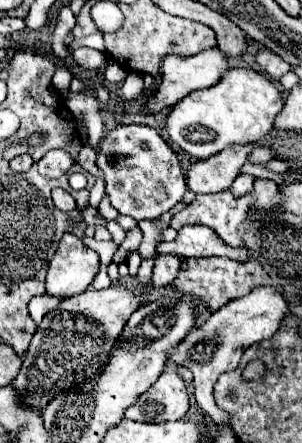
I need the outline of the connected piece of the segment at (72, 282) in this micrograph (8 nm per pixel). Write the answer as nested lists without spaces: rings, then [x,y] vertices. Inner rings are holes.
[[[64,234],[46,276],[46,294],[68,298],[82,294],[100,268],[98,254],[74,234]]]

